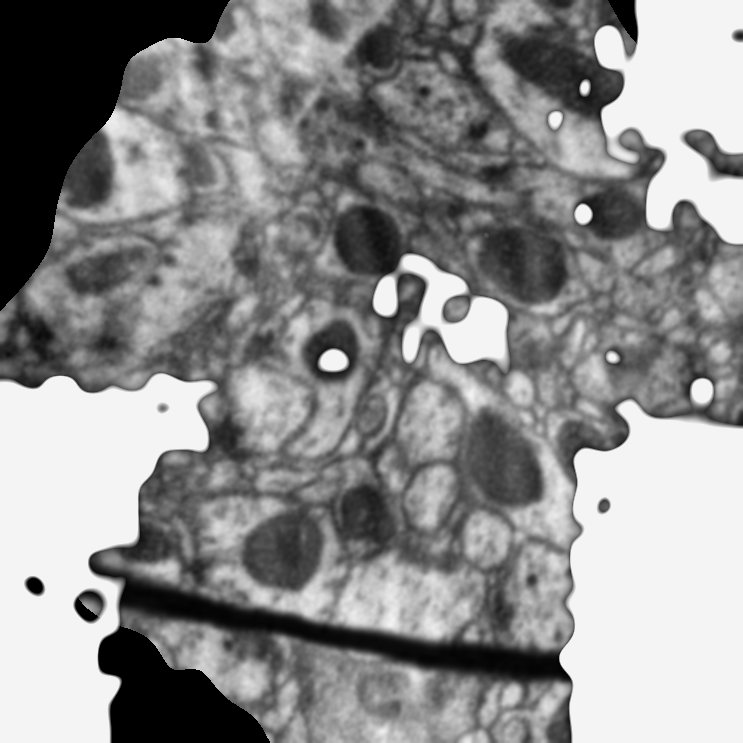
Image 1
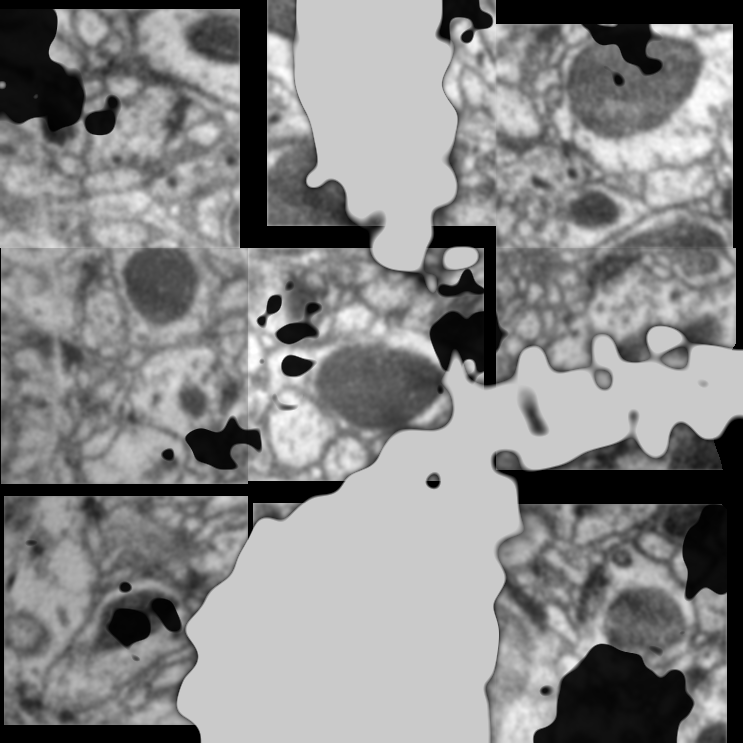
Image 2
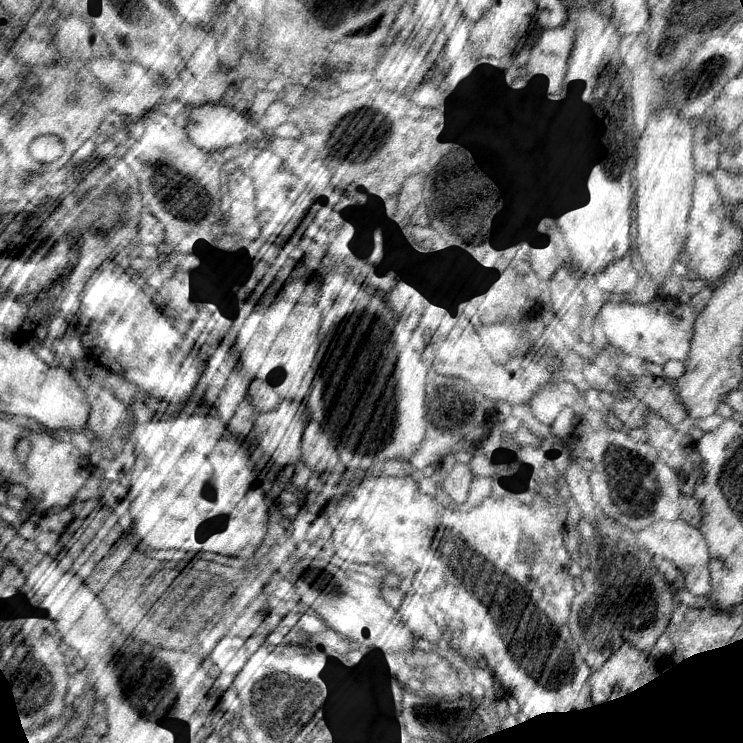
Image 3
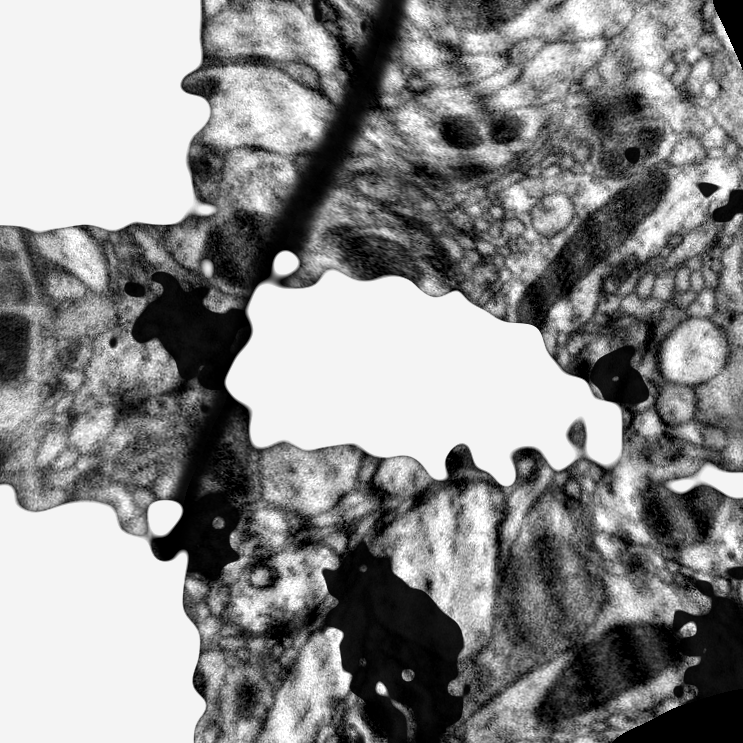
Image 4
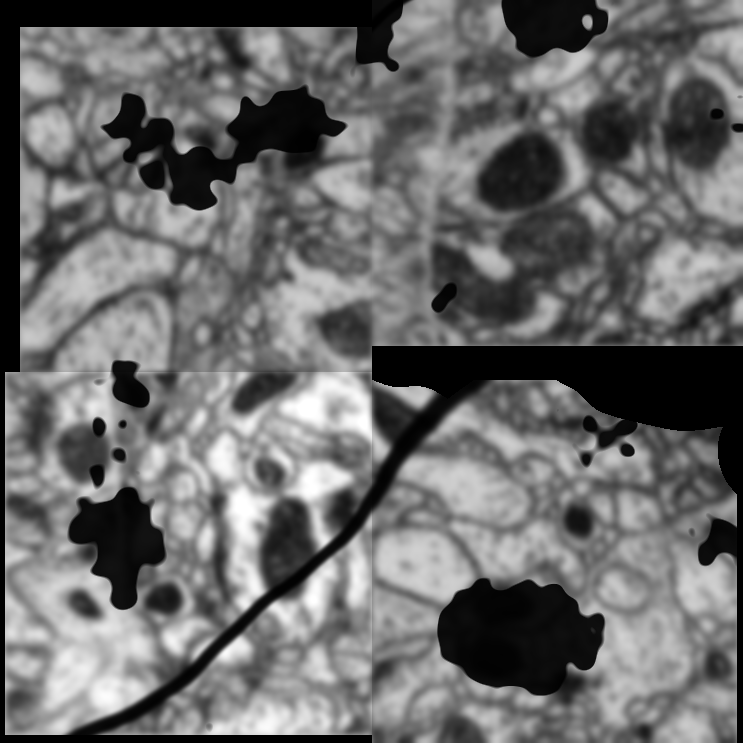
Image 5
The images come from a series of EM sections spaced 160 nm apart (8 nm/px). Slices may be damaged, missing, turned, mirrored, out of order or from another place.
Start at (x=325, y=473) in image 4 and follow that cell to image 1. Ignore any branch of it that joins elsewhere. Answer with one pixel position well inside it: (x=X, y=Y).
(x=429, y=421)

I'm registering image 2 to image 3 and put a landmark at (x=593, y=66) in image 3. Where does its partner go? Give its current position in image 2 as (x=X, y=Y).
(x=226, y=56)

